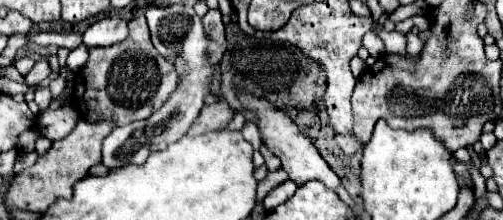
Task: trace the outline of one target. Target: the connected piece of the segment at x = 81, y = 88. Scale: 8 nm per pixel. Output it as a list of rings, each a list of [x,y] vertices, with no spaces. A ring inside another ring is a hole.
[[[145,16],[133,18],[129,26],[131,32],[127,40],[105,48],[91,48],[89,62],[75,76],[77,106],[87,122],[111,120],[115,126],[125,126],[143,120],[159,110],[169,94],[177,90],[179,76],[175,66],[151,44]]]

